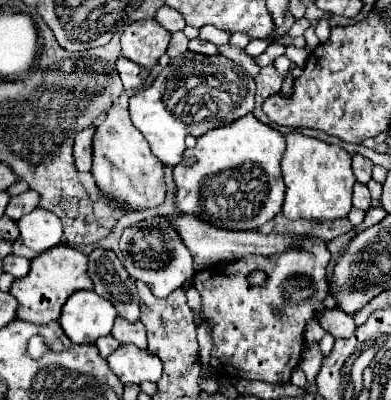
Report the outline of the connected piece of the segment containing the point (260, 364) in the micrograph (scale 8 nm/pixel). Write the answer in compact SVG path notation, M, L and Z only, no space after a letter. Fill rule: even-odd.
M312 238L308 242L304 242L302 246L298 248L288 248L286 252L282 254L272 254L272 256L244 256L242 260L236 260L236 262L230 262L230 264L222 264L218 268L212 268L212 270L202 270L198 274L194 274L194 288L198 290L200 298L202 298L202 304L200 304L200 320L204 320L210 328L212 328L212 358L210 358L210 366L222 374L222 376L236 376L236 378L246 378L246 380L264 380L264 382L272 382L272 384L288 384L290 382L290 376L292 376L292 370L298 366L300 362L300 354L302 354L302 348L304 348L304 324L308 318L316 316L322 308L322 300L328 296L328 282L326 282L326 268L328 268L328 262L330 262L332 254L328 252L326 248L326 242L320 240L320 238ZM256 270L262 270L266 272L268 280L260 286L252 286L248 282L248 274L250 272L256 272ZM272 308L280 308L282 314L274 314Z

